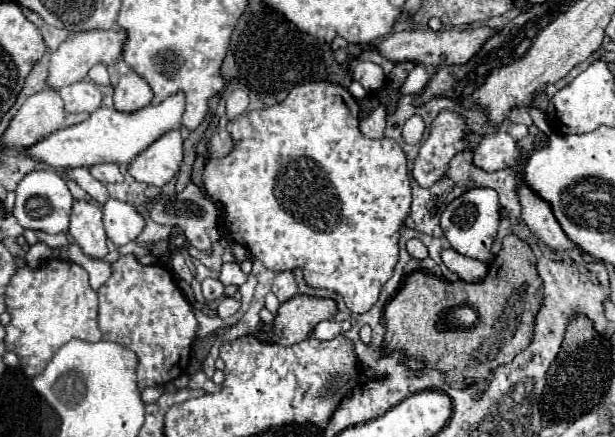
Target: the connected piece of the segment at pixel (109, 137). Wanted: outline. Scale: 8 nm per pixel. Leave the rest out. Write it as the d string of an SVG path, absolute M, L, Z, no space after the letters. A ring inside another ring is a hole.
M172 95L160 105L148 105L136 113L120 113L116 109L100 107L86 121L54 131L32 147L24 149L26 157L48 163L54 169L74 169L74 167L92 167L100 163L130 163L140 151L144 151L152 141L164 135L170 129L180 127L184 113L184 95Z

